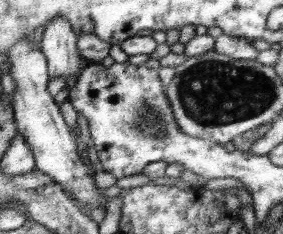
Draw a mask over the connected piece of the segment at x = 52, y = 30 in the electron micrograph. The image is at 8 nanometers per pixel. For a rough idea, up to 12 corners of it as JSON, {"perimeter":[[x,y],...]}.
{"perimeter":[[66,18],[44,28],[40,49],[49,78],[71,82],[88,62]]}

